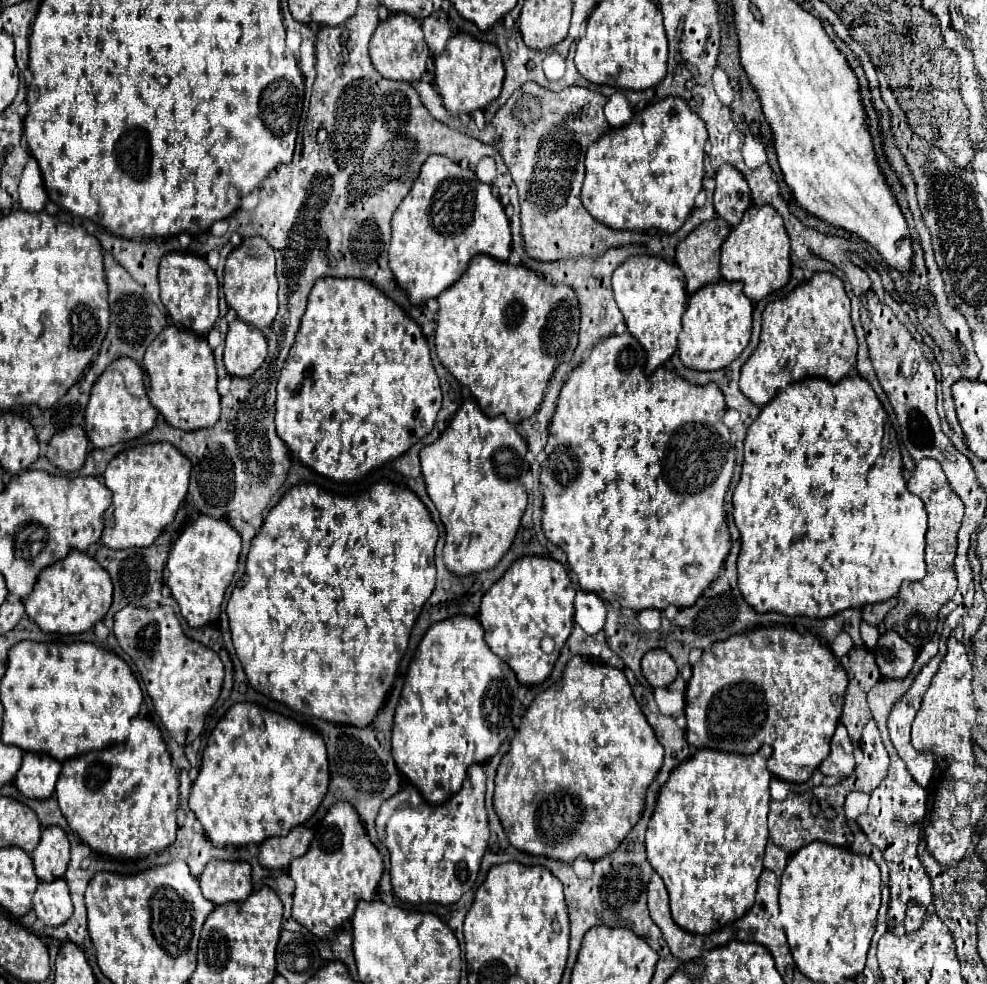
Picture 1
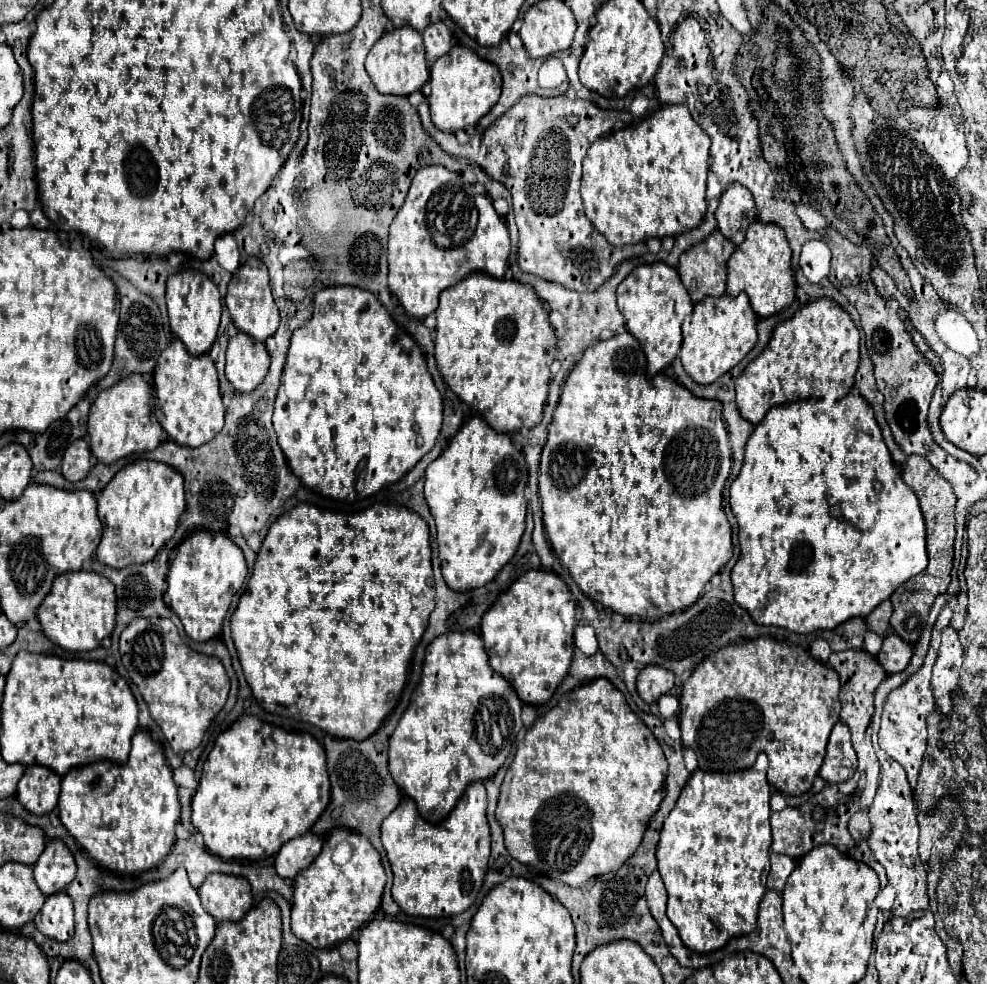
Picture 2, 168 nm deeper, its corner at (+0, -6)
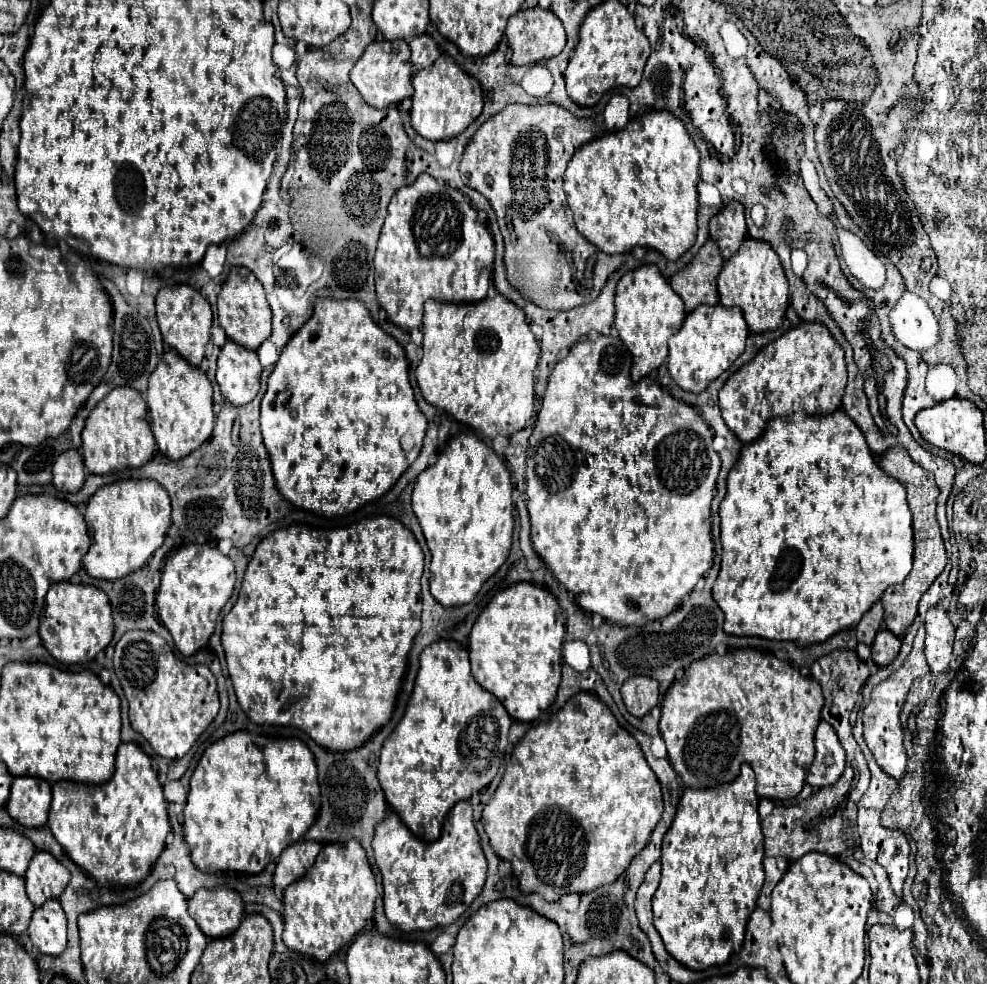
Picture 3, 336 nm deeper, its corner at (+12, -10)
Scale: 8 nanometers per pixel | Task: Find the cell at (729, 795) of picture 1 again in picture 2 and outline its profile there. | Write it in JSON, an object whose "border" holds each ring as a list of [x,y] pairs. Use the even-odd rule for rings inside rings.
{"border":[[[759,753],[757,761],[753,767],[749,769],[741,769],[741,771],[731,771],[731,773],[723,773],[723,771],[703,771],[697,769],[691,779],[687,781],[687,785],[683,787],[673,811],[667,815],[667,819],[663,821],[663,829],[659,835],[659,845],[657,845],[657,869],[661,873],[661,879],[667,887],[669,893],[669,903],[667,903],[667,917],[671,919],[671,923],[677,927],[681,941],[685,943],[687,949],[695,951],[695,953],[709,953],[715,949],[721,949],[729,939],[739,937],[743,933],[751,933],[755,929],[755,921],[757,921],[757,907],[759,901],[763,897],[765,891],[765,881],[767,881],[767,871],[769,871],[769,847],[771,847],[771,829],[769,829],[769,797],[771,797],[771,787],[767,781],[767,755]]]}

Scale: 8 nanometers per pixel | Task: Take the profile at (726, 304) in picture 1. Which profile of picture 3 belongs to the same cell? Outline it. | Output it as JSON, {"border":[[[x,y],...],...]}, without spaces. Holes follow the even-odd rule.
{"border":[[[699,305],[685,317],[685,323],[679,329],[679,333],[669,339],[669,375],[685,391],[705,391],[709,383],[715,381],[723,371],[727,371],[733,365],[733,361],[745,351],[747,335],[749,327],[739,307],[731,309],[723,305]]]}

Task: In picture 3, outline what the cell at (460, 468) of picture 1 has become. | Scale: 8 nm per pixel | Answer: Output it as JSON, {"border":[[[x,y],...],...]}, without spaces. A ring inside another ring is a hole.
{"border":[[[461,433],[447,443],[447,447],[439,453],[439,459],[433,467],[427,467],[423,475],[417,477],[413,487],[413,511],[419,519],[423,535],[427,539],[427,547],[433,555],[431,561],[431,595],[443,607],[457,607],[471,603],[479,593],[483,583],[505,563],[511,549],[511,533],[513,533],[513,483],[511,473],[505,461],[485,445],[473,433]]]}

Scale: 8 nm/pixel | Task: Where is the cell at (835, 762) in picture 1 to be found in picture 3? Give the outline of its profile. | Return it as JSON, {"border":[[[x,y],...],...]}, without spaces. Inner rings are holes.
{"border":[[[821,721],[815,733],[815,759],[807,771],[811,787],[833,785],[845,769],[845,749],[841,747],[835,729]]]}

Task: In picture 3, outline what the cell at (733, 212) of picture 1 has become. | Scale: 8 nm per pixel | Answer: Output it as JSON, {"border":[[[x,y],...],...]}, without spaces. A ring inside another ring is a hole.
{"border":[[[727,203],[721,213],[717,213],[709,223],[711,239],[719,245],[723,259],[729,259],[737,253],[741,243],[747,239],[747,225],[745,225],[745,211],[741,203]]]}

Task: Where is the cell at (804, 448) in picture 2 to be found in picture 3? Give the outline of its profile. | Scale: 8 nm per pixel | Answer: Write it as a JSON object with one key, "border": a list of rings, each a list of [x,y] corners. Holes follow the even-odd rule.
{"border":[[[843,409],[831,413],[831,415],[797,415],[797,417],[775,417],[771,423],[767,423],[767,431],[753,443],[747,443],[739,455],[739,463],[735,463],[735,467],[731,469],[731,475],[727,477],[727,495],[723,497],[721,501],[721,507],[719,507],[719,515],[721,515],[721,543],[723,543],[723,561],[721,561],[721,571],[719,571],[719,577],[713,585],[713,599],[717,601],[717,605],[721,607],[723,615],[725,615],[725,625],[723,629],[729,633],[729,635],[737,635],[737,637],[763,637],[763,639],[771,639],[771,641],[793,641],[795,645],[799,647],[805,647],[805,645],[811,645],[811,643],[823,643],[827,641],[831,635],[843,631],[843,629],[851,629],[859,623],[859,619],[863,617],[863,613],[881,599],[883,591],[889,587],[889,585],[895,585],[895,583],[903,583],[905,577],[909,575],[911,567],[913,567],[913,527],[911,527],[911,511],[909,511],[909,505],[905,501],[905,487],[901,481],[897,481],[895,477],[883,473],[883,469],[877,465],[871,449],[867,447],[865,439],[863,439],[863,433],[859,431],[859,427],[855,427],[855,423],[851,423],[851,419],[847,419],[847,415],[843,415]]]}

